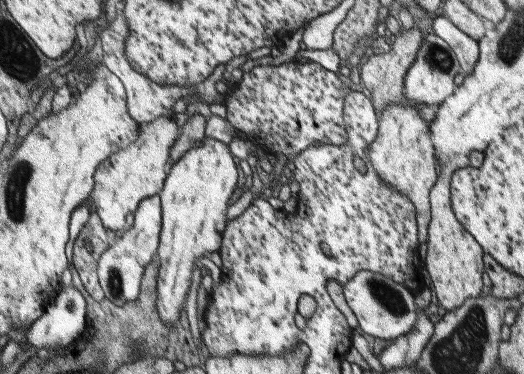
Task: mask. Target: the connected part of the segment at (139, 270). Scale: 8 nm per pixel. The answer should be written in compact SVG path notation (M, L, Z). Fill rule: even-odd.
M162 195L149 197L133 216L131 226L116 235L117 242L102 255L99 275L107 297L117 305L125 306L141 297L142 285L147 268L156 260L162 244L164 207Z

